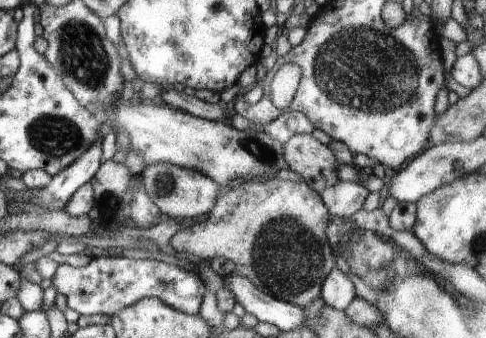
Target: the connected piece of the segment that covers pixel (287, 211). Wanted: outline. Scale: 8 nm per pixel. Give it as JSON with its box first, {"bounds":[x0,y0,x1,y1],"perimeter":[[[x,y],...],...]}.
{"bounds":[171,178,335,308],"perimeter":[[[274,178],[272,181],[246,182],[240,187],[220,188],[208,219],[177,231],[171,237],[171,246],[178,253],[190,253],[206,261],[222,256],[235,263],[232,273],[247,277],[264,293],[304,308],[313,299],[320,298],[320,290],[328,273],[335,268],[333,249],[327,238],[329,211],[319,193],[306,182],[294,182]]]}

